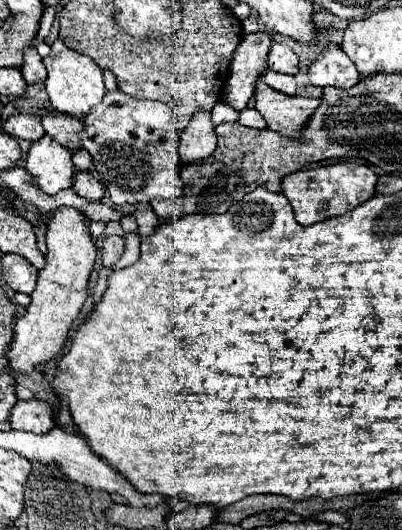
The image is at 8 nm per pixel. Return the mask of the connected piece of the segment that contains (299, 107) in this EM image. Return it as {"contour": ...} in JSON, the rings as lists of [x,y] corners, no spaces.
{"contour":[[[263,75],[257,77],[255,109],[263,115],[267,127],[281,131],[281,135],[295,135],[301,129],[301,123],[305,123],[305,119],[309,119],[309,115],[315,111],[317,103],[319,99],[281,95],[265,85]]]}

